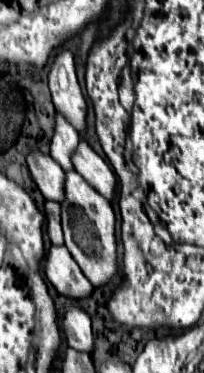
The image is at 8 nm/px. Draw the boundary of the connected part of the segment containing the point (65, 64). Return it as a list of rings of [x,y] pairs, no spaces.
[[[62,50],[52,62],[48,74],[48,86],[52,92],[56,112],[64,114],[64,118],[68,118],[72,126],[76,126],[80,140],[86,140],[86,114],[88,114],[86,98],[80,90],[70,50]]]

